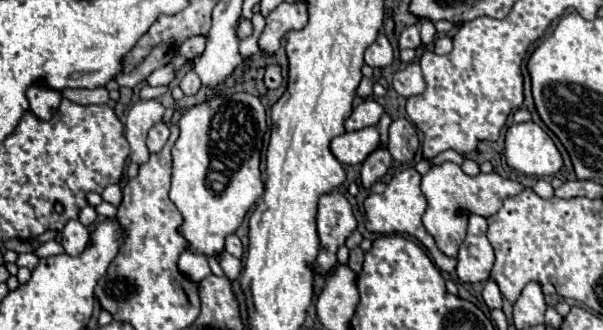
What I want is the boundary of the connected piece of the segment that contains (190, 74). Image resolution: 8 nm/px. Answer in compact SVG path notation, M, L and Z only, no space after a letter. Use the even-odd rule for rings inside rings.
M188 69L184 73L184 77L180 79L180 89L186 93L186 95L194 95L198 89L200 89L200 77L194 73L194 69Z

